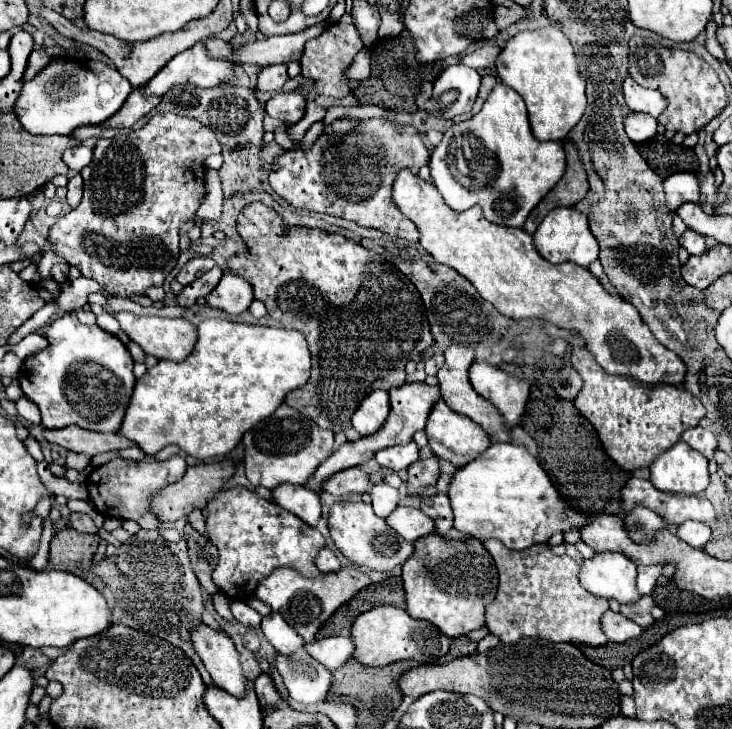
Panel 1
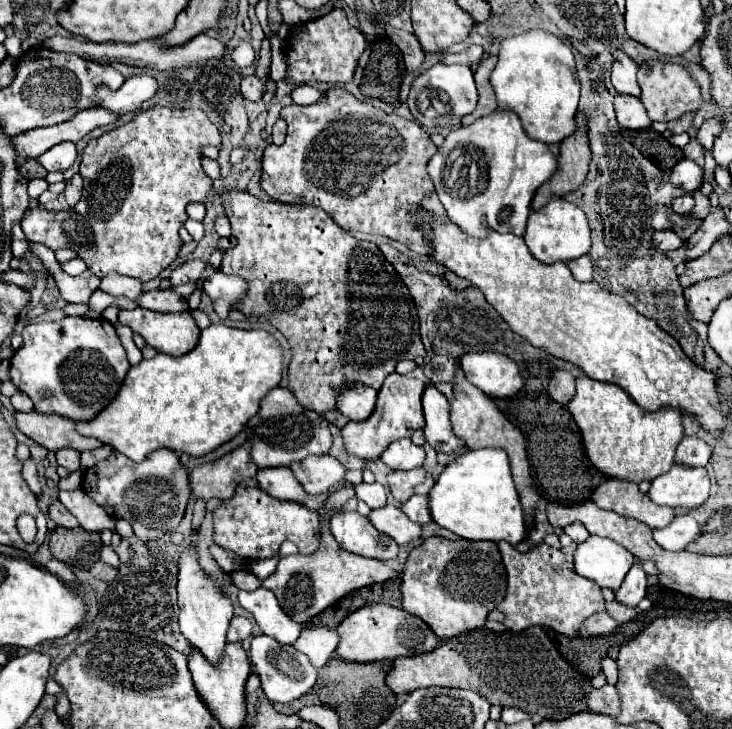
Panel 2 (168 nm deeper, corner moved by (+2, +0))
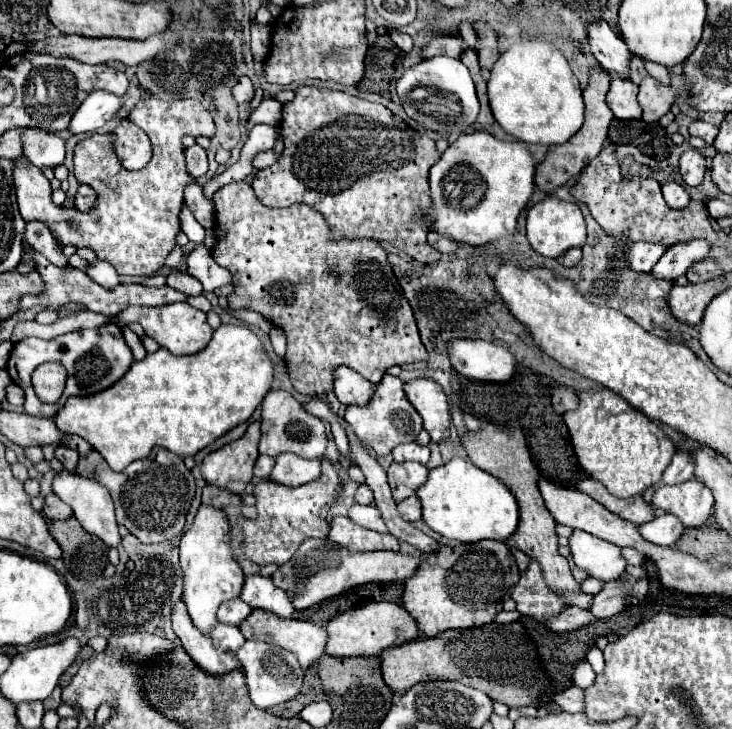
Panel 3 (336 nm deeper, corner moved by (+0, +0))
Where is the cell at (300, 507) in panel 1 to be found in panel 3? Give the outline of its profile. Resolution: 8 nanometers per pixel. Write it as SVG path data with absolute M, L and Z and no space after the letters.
M259 456L257 464L255 464L255 476L267 480L269 474L271 474L271 470L273 470L273 466L275 466L275 458L271 458L271 456Z

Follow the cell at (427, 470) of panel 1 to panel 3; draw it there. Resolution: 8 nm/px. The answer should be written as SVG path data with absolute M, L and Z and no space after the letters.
M393 462L387 470L393 498L401 502L413 496L419 490L419 486L427 482L427 476L429 476L429 470L419 462L403 462L403 464Z

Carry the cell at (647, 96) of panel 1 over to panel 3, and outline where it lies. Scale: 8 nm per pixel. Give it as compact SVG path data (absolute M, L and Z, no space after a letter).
M595 22L587 28L593 56L607 72L615 72L621 78L631 78L631 50L629 46L609 28L607 22Z

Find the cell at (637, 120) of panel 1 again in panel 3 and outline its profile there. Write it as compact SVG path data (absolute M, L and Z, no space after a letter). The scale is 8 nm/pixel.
M613 78L607 94L607 104L619 120L639 120L641 106L637 102L637 84L631 80Z

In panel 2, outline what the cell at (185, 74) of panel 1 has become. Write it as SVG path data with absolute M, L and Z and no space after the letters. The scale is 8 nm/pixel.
M143 74L143 76L131 76L125 80L125 84L119 90L109 90L107 86L97 86L97 106L109 110L111 114L127 114L141 110L141 104L149 98L153 98L157 92L155 78Z

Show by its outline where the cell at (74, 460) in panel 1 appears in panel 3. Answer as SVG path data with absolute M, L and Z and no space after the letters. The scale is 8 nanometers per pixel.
M57 446L57 450L55 450L55 458L57 458L69 472L73 472L73 470L77 468L79 454L77 454L75 450L67 448L67 446Z

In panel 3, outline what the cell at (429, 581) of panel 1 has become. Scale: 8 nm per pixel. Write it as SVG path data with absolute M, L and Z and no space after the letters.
M479 540L475 544L461 544L457 548L439 546L437 552L431 552L423 558L417 572L405 582L403 606L417 620L419 630L425 636L437 636L437 634L441 634L445 630L453 630L453 628L483 626L483 624L493 622L495 616L503 610L505 592L509 598L511 590L515 588L515 584L519 580L519 574L521 572L517 568L517 562L515 562L515 558L513 558L513 554L505 542Z

